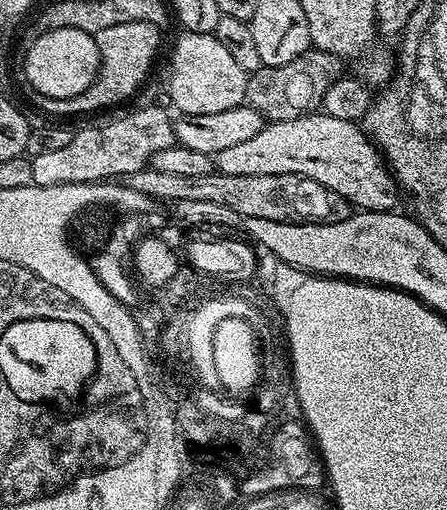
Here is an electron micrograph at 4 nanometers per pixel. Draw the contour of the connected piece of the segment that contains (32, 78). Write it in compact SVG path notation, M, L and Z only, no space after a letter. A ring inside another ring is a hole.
M53 29L49 33L41 33L24 57L26 86L45 97L77 97L77 93L85 93L85 89L93 85L98 72L99 50L95 37L81 29Z

